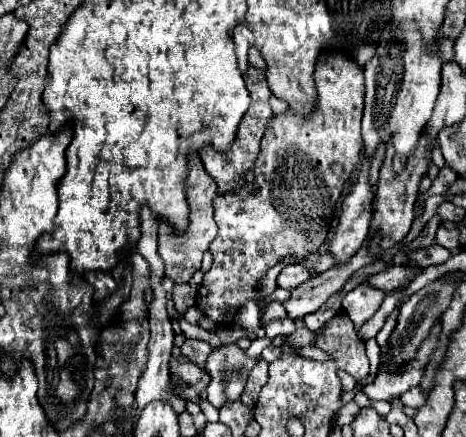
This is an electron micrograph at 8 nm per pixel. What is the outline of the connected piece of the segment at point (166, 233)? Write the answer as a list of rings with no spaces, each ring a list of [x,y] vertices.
[[[193,153],[187,159],[187,201],[189,201],[189,227],[183,235],[173,235],[171,225],[167,221],[159,227],[159,255],[165,261],[165,275],[173,281],[189,281],[191,275],[201,269],[201,257],[209,249],[211,241],[217,237],[217,225],[213,219],[213,197],[217,193],[217,185],[211,175],[203,169],[199,153]]]

